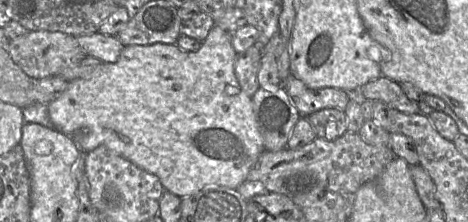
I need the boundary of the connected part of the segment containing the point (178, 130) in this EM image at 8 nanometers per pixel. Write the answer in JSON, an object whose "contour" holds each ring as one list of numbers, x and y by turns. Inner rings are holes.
{"contour":[[215,24,201,43,200,48,195,52,183,51,177,44,154,43,151,45,125,46,116,62,101,63,87,77,69,82,68,87,59,97,47,104,48,114,54,128,70,136,82,154,86,154,99,146,104,146,139,168,156,175,166,191,180,198,193,195,210,185,237,189,247,180,250,169,265,151,265,146,255,116,253,99,242,90,235,75,235,61,238,53,232,46,231,34]]}

